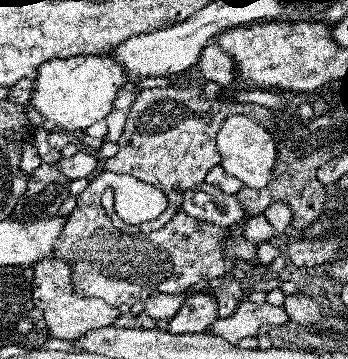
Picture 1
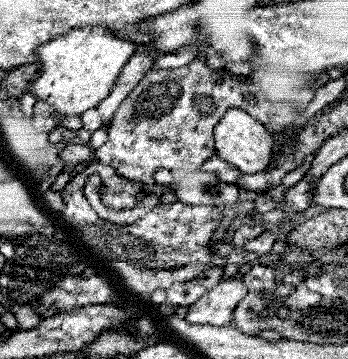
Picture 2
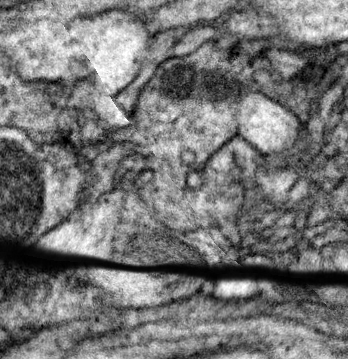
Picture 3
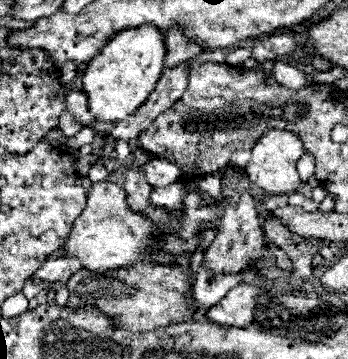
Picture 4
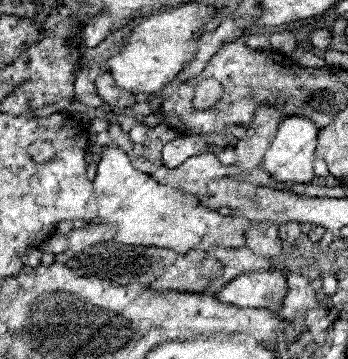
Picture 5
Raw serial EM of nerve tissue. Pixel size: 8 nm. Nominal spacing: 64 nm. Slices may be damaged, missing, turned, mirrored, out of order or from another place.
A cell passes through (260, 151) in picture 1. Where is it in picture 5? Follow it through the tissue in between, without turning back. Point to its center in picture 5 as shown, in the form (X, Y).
(291, 159)

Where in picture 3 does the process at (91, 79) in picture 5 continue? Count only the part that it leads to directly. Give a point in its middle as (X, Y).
(90, 133)

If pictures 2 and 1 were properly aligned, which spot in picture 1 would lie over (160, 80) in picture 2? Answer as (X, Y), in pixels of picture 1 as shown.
(164, 97)

